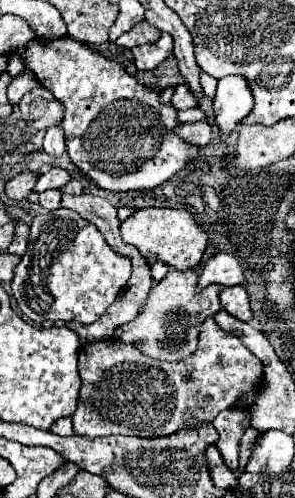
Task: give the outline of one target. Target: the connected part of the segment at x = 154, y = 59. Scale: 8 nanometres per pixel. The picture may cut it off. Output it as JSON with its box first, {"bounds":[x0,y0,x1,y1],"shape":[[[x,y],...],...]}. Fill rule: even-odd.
{"bounds":[131,32,173,70],"shape":[[[163,32],[157,42],[131,48],[131,54],[133,54],[133,60],[135,60],[137,70],[153,70],[167,56],[173,54],[173,38],[167,32]]]}

